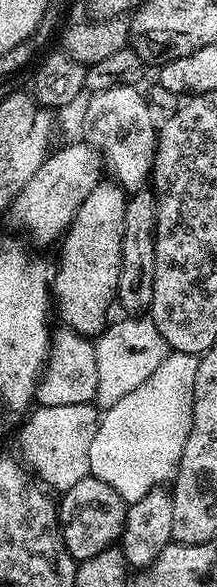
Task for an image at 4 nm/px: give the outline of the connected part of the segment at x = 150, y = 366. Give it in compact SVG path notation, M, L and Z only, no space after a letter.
M122 318L107 323L101 336L93 341L96 354L96 394L93 403L105 410L116 406L124 394L132 394L164 362L168 349L160 330L148 318Z

